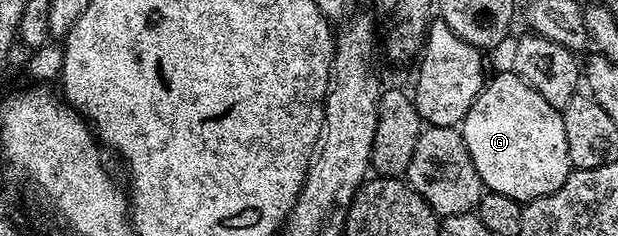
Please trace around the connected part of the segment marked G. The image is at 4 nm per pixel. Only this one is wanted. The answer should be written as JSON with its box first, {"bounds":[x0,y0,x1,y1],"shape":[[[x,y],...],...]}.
{"bounds":[459,71,571,202],"shape":[[[516,71],[501,72],[497,77],[490,79],[485,87],[481,89],[480,94],[475,98],[475,102],[471,106],[471,110],[467,110],[465,119],[459,125],[459,131],[463,142],[467,146],[467,150],[471,154],[471,162],[475,162],[475,170],[479,174],[482,185],[490,192],[498,192],[499,194],[507,194],[507,198],[515,198],[522,202],[530,200],[538,200],[547,194],[557,192],[559,186],[563,186],[563,182],[567,182],[571,165],[569,162],[569,151],[567,150],[567,130],[563,130],[563,118],[561,112],[555,106],[551,106],[551,102],[547,102],[547,98],[543,98],[543,94],[539,94],[529,83],[521,79]]]}

